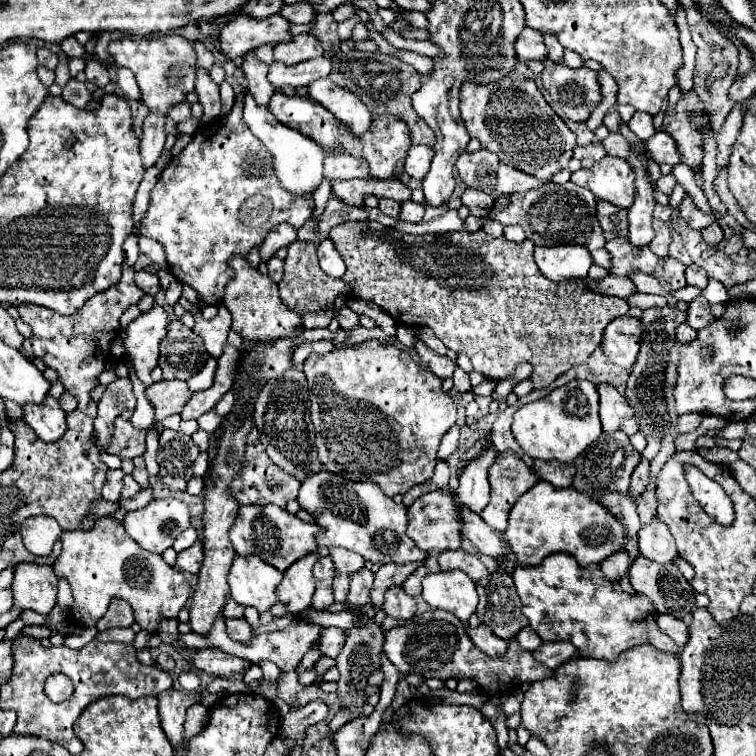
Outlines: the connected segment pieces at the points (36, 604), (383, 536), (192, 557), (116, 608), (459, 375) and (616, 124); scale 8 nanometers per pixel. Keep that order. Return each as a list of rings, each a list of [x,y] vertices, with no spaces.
[[[21,562],[13,576],[13,604],[21,610],[49,614],[57,598],[57,576],[51,566]]]
[[[321,470],[301,482],[297,502],[307,510],[315,524],[321,526],[317,546],[345,548],[361,554],[373,564],[409,564],[423,562],[427,552],[421,552],[407,536],[407,508],[387,498],[373,482],[351,482],[333,472]]]
[[[195,542],[191,548],[183,550],[177,554],[177,562],[175,568],[181,572],[189,572],[189,574],[197,574],[203,562],[203,550],[201,550],[201,542]]]
[[[113,600],[109,604],[107,614],[97,622],[97,630],[107,630],[107,628],[117,628],[117,626],[131,626],[135,622],[133,618],[133,608],[125,600]]]
[[[457,368],[455,374],[453,374],[453,382],[455,382],[455,390],[459,392],[469,392],[471,390],[471,384],[469,384],[469,376],[465,370]]]
[[[609,110],[609,112],[605,114],[605,120],[603,120],[603,124],[609,128],[609,132],[613,132],[613,134],[619,134],[619,132],[621,132],[621,118],[619,118],[617,110]]]

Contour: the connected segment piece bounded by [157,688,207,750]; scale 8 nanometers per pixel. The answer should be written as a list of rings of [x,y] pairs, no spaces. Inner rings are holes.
[[[167,690],[165,694],[159,694],[159,716],[161,716],[161,728],[165,736],[169,738],[171,746],[175,750],[181,748],[183,744],[183,722],[185,722],[185,712],[189,706],[197,704],[201,696],[207,696],[207,692],[177,692],[177,690]]]

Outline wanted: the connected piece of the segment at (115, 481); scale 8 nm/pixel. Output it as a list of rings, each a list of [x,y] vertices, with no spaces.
[[[109,470],[105,486],[103,486],[103,500],[119,500],[121,488],[123,488],[123,472]]]

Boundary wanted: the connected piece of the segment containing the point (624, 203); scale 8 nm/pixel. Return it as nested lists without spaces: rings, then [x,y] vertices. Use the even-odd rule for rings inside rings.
[[[605,156],[589,170],[577,170],[571,174],[571,182],[589,188],[595,198],[607,200],[615,206],[629,208],[635,198],[635,174],[633,168],[615,156]]]

